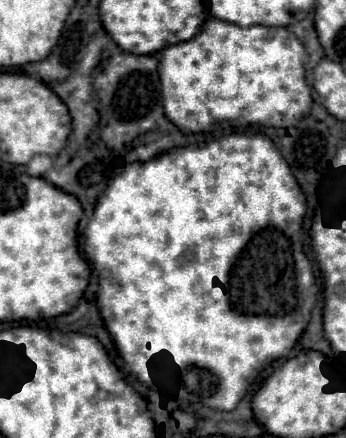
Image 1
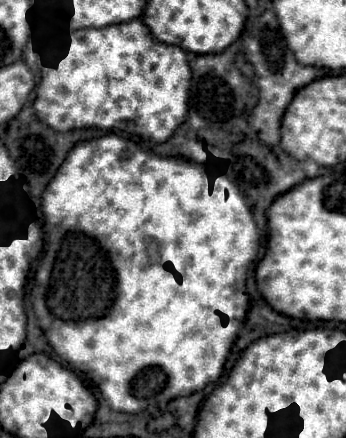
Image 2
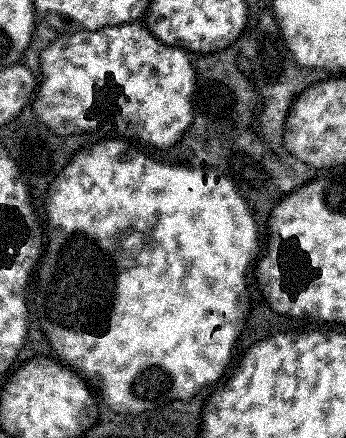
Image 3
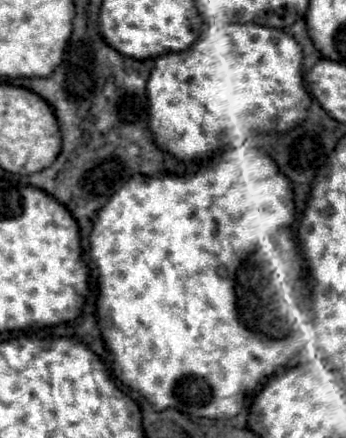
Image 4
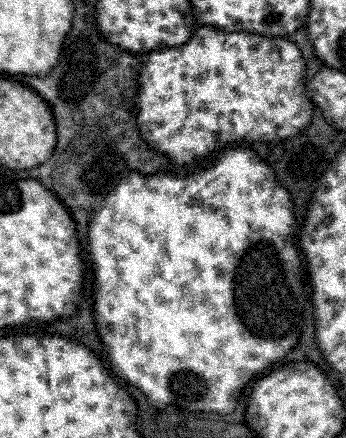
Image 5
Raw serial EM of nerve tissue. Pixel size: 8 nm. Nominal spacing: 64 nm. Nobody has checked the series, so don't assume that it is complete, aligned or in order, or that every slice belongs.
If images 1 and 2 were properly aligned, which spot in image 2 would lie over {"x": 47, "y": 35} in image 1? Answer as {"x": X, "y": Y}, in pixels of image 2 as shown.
{"x": 298, "y": 35}

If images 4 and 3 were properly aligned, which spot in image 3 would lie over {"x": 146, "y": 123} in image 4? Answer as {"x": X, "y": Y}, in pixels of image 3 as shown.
{"x": 201, "y": 117}

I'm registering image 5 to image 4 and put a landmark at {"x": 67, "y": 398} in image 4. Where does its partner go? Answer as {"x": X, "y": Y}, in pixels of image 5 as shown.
{"x": 65, "y": 392}

